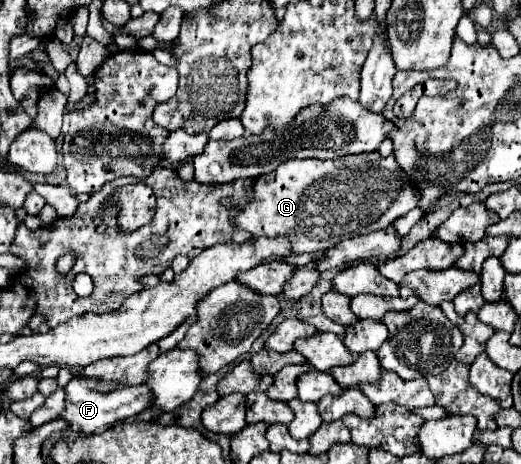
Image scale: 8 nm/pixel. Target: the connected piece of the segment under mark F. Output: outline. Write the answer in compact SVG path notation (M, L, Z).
M72 378L66 386L66 410L60 414L60 418L66 418L70 422L70 430L74 432L102 432L110 426L114 426L118 420L136 416L150 408L154 404L154 394L148 384L138 384L138 386L118 386L116 390L102 392L98 390L100 378Z

